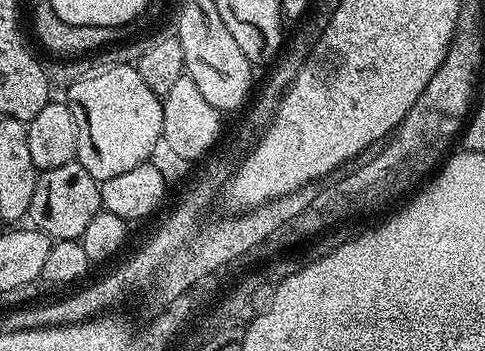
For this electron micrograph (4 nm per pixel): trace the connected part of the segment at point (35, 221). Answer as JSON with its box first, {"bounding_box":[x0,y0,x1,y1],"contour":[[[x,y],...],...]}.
{"bounding_box":[27,160,101,241],"contour":[[[73,160],[69,163],[65,163],[65,167],[53,167],[52,169],[44,169],[40,172],[39,178],[37,179],[37,187],[33,187],[33,203],[29,203],[29,211],[27,217],[29,218],[30,224],[34,228],[41,230],[44,235],[54,239],[55,241],[77,241],[82,238],[85,227],[89,227],[89,222],[93,220],[93,215],[97,215],[101,212],[101,195],[99,194],[100,182],[93,179],[93,175],[89,175],[89,171],[85,171],[85,167],[81,167],[79,161]]]}

